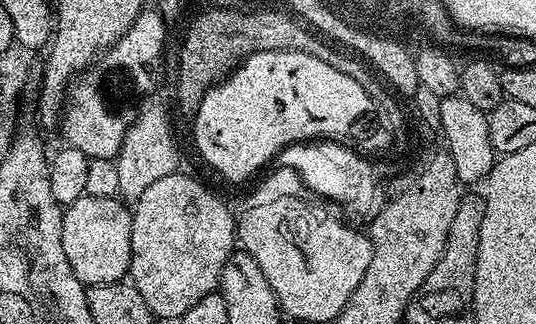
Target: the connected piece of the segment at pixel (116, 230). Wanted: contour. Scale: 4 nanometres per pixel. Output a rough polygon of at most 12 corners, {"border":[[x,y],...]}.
{"border":[[84,195],[65,205],[62,245],[84,286],[130,270],[131,209]]}

